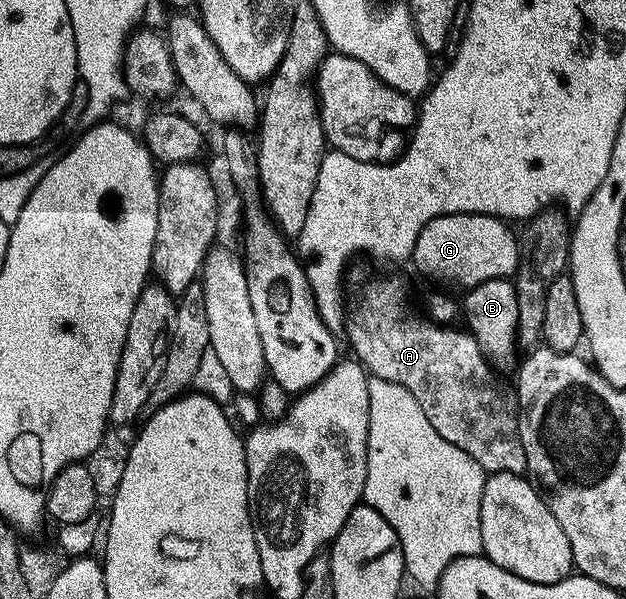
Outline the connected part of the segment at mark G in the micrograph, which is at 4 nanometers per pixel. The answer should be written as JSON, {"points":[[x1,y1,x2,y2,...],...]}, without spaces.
{"points":[[447,214,433,220,421,232,413,263,423,274,448,282,451,286,464,286,471,291,486,281,514,279,519,273,521,242,504,219,484,214]]}

